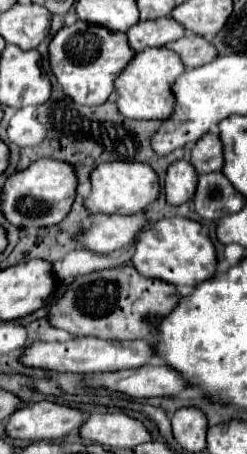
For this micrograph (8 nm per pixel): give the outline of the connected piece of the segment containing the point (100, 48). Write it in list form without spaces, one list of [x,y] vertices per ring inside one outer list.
[[[77,20],[71,26],[63,26],[49,44],[49,66],[63,92],[83,106],[105,104],[113,94],[113,80],[125,70],[125,64],[135,56],[125,40],[125,32],[109,32],[97,24]]]

